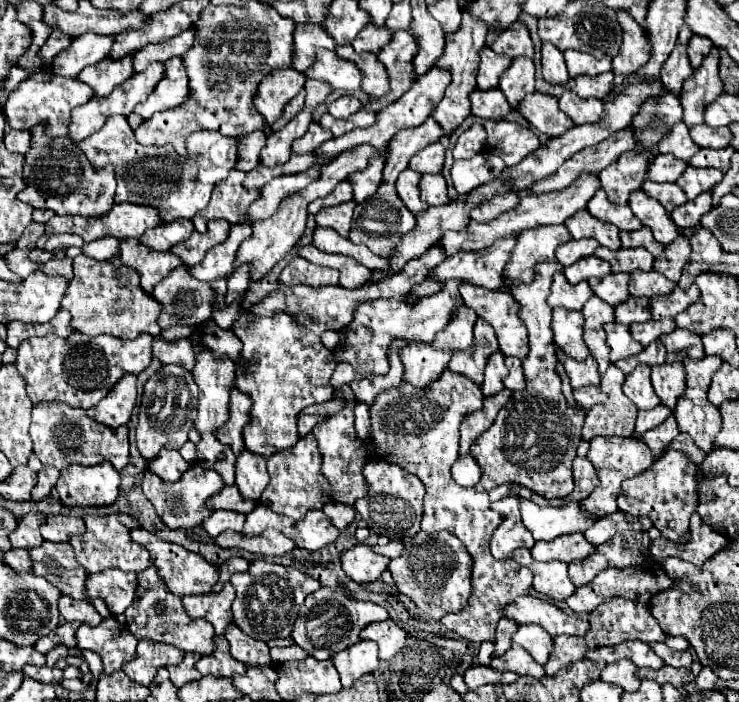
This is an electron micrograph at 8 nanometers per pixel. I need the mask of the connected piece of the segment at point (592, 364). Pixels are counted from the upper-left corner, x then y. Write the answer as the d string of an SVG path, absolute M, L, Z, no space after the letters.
M557 350L557 358L561 358L573 388L585 388L585 386L599 386L601 384L601 376L597 372L597 362L593 356L589 356L585 362L575 362L573 358L569 358L561 350Z

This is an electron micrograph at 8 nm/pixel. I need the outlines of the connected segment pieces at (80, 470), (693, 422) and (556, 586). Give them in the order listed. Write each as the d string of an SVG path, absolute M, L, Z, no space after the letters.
M101 462L101 466L69 466L61 470L55 490L67 506L109 506L117 500L119 484L119 472L109 462Z
M705 356L703 360L685 360L687 390L685 390L685 394L679 398L677 408L675 408L675 412L673 412L673 416L677 418L679 430L691 434L693 440L695 440L695 444L697 444L701 450L705 450L705 452L711 452L713 440L715 440L717 432L721 430L721 414L719 414L719 408L713 406L713 404L707 400L707 390L709 390L709 384L711 384L711 376L721 368L721 364L723 364L723 360L717 358L717 356Z
M517 548L513 552L513 558L521 564L533 570L533 588L541 594L551 596L553 600L561 602L567 600L573 592L575 586L571 584L567 576L567 564L565 562L537 562L531 556L531 550L527 548Z

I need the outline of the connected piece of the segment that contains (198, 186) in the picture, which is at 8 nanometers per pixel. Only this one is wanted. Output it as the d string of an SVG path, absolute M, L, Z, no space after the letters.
M125 116L107 118L99 132L81 140L77 146L89 158L91 166L103 168L105 164L111 164L115 168L117 204L131 202L155 206L163 222L171 222L177 218L193 218L209 204L209 196L215 184L227 178L237 164L235 138L225 138L217 132L201 132L199 138L197 134L191 134L187 138L189 158L181 160L181 156L177 156L171 146L141 146L135 140L135 132Z

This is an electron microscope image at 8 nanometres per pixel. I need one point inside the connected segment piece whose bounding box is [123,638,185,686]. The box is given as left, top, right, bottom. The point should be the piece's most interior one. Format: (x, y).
(151, 656)

